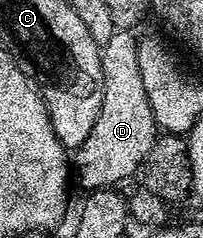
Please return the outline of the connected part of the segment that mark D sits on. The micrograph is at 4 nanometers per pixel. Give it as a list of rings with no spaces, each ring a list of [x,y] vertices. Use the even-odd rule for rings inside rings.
[[[117,28],[114,36],[101,49],[100,63],[102,64],[102,76],[104,77],[104,95],[102,96],[102,108],[98,112],[98,120],[94,120],[94,128],[90,128],[90,136],[77,150],[74,151],[74,174],[80,177],[80,182],[85,186],[85,191],[116,188],[124,182],[132,173],[143,167],[150,148],[156,143],[158,127],[150,100],[146,96],[146,84],[142,84],[142,72],[138,69],[138,41],[137,35],[131,29]]]

